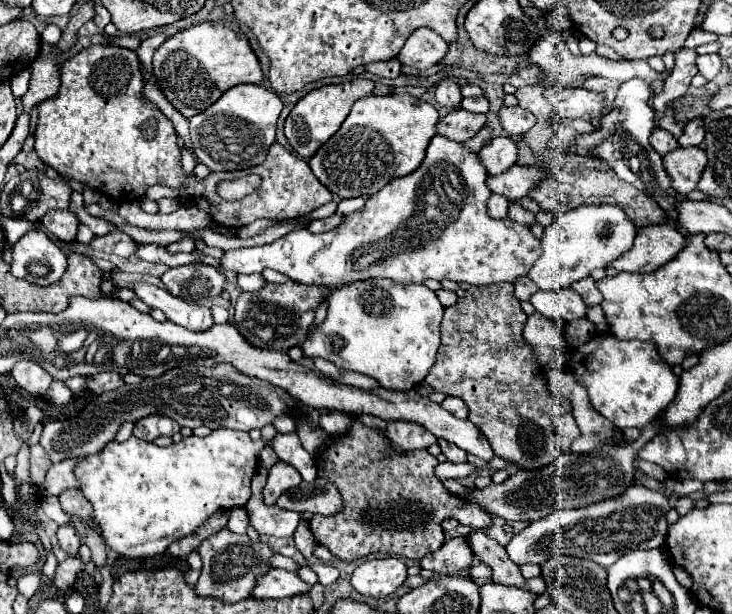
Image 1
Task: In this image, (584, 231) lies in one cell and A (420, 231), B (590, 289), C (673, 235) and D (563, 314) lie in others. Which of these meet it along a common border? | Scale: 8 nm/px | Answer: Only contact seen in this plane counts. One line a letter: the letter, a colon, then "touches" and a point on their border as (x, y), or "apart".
A: touches (537, 259)
B: touches (579, 280)
C: touches (626, 250)
D: touches (557, 289)

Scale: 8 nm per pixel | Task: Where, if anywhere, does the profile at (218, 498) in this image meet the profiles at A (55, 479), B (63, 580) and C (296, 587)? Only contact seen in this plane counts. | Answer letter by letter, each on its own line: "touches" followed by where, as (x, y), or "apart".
A: touches (74, 474)
B: apart
C: apart

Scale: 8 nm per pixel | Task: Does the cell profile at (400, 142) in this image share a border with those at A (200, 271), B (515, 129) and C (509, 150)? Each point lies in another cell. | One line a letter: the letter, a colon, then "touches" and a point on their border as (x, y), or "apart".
A: apart
B: apart
C: apart

